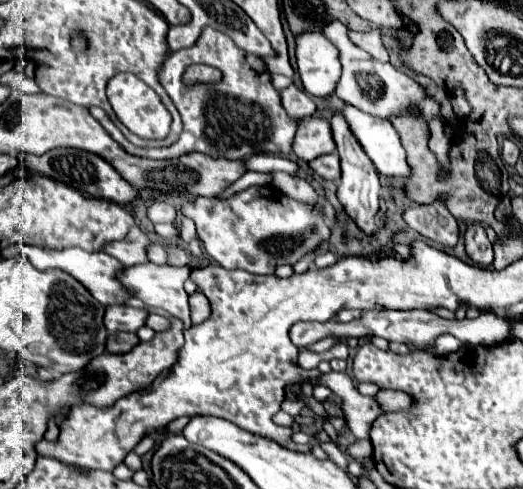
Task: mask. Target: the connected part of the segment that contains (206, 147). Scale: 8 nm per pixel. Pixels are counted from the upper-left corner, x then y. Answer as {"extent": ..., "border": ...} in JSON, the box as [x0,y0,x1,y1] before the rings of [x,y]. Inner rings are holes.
{"extent":[91,27,301,159],"border":[[[205,27],[197,43],[189,49],[181,49],[171,53],[161,69],[161,87],[175,103],[177,111],[183,119],[183,133],[177,143],[171,147],[161,149],[143,149],[135,147],[119,133],[113,121],[107,117],[103,109],[91,107],[91,115],[105,127],[105,131],[131,155],[147,157],[147,159],[173,159],[189,151],[199,151],[211,157],[225,157],[225,159],[245,159],[257,153],[281,153],[287,155],[291,151],[293,135],[301,119],[293,119],[281,105],[279,91],[271,83],[271,73],[267,71],[263,59],[259,55],[247,53],[233,43],[229,35],[219,29]],[[193,63],[205,63],[221,71],[221,81],[215,83],[197,83],[185,87],[183,73]]]}

